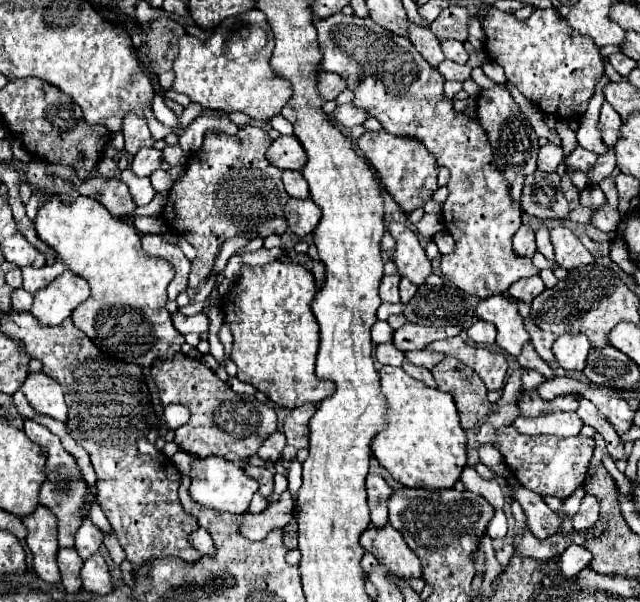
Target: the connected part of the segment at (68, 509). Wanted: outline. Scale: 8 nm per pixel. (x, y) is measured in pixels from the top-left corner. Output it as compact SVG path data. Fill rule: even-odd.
M30 419L24 421L24 433L28 435L30 441L34 441L36 445L40 445L46 451L46 467L44 467L44 483L40 487L40 503L44 507L48 507L56 519L58 519L58 541L60 547L74 547L74 533L78 531L84 513L86 513L86 497L88 497L88 487L86 481L82 477L80 465L76 463L76 459L62 447L60 439L56 435L52 435L44 425L38 425Z

